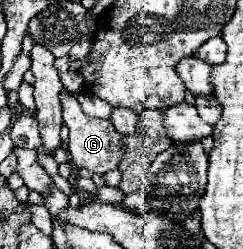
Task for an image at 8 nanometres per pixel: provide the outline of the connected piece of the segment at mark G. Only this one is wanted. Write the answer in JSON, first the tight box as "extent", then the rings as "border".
{"extent":[61,92,125,174],"border":[[[61,92],[61,104],[63,104],[63,122],[69,128],[67,142],[69,142],[69,154],[71,154],[73,164],[77,168],[87,168],[95,174],[105,174],[109,170],[115,170],[123,158],[125,144],[123,144],[121,134],[113,128],[113,124],[109,120],[103,120],[103,118],[89,118],[83,112],[81,104],[65,92]]]}

